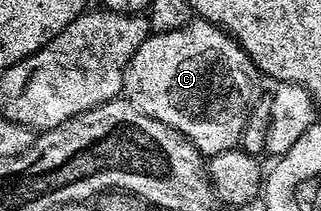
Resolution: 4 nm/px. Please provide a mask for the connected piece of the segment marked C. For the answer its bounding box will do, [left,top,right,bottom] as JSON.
[122,18,256,158]

